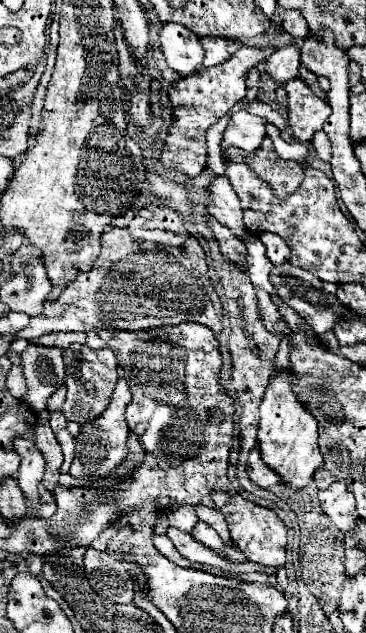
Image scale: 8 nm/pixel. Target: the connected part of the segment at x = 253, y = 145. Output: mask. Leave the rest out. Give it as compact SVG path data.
M244 110L236 112L236 114L230 118L230 122L228 122L228 126L226 126L224 134L222 134L220 146L222 146L222 156L224 156L224 160L228 160L226 150L228 150L230 146L240 148L240 150L244 150L244 152L254 152L254 150L260 146L260 142L264 140L264 136L266 136L264 126L266 126L266 118L248 114L248 112L244 112Z

